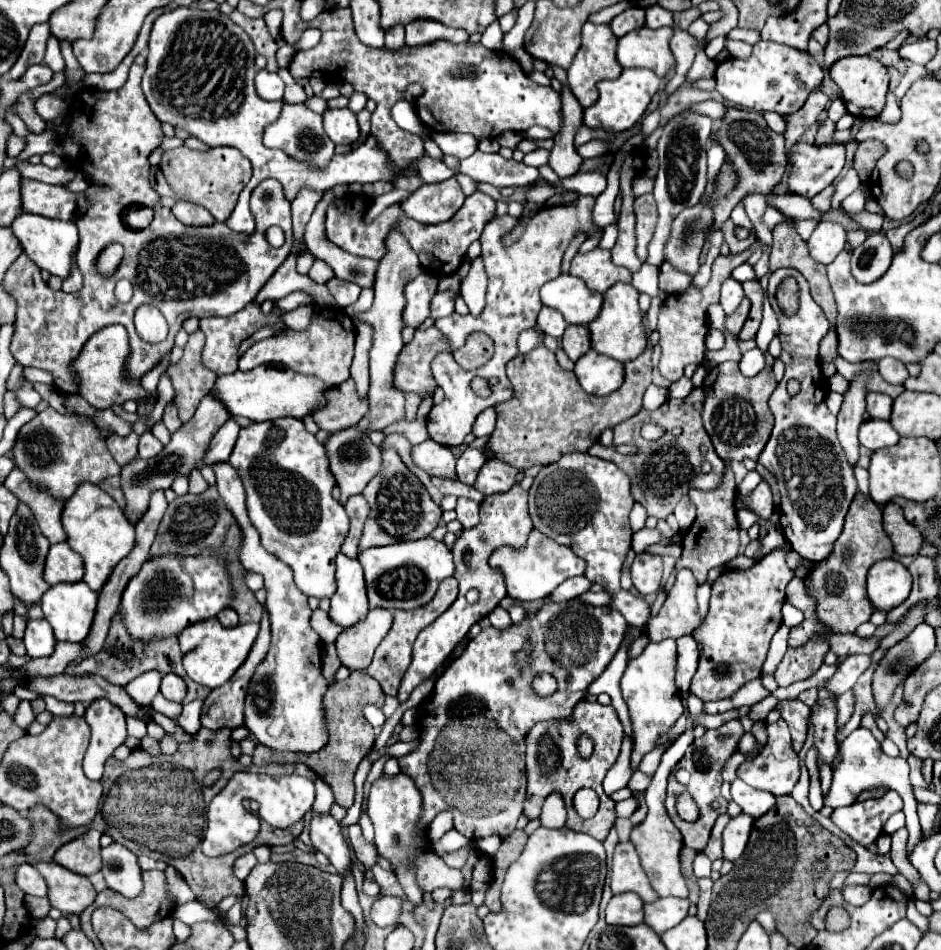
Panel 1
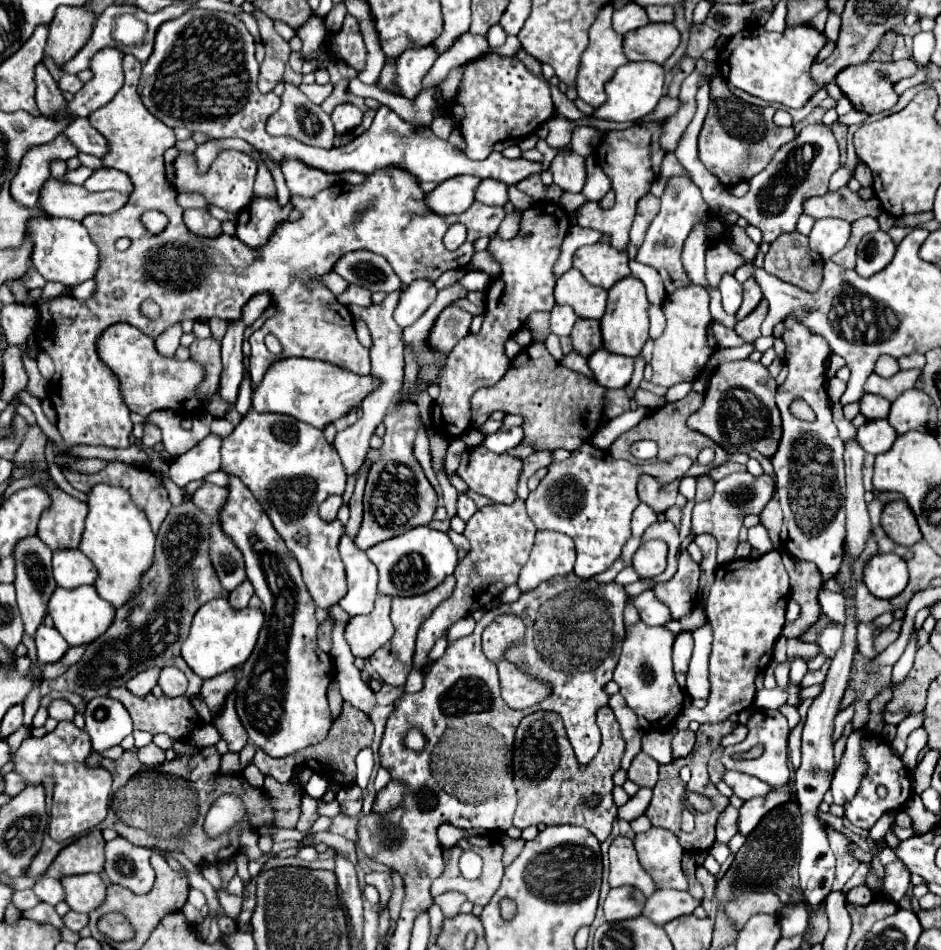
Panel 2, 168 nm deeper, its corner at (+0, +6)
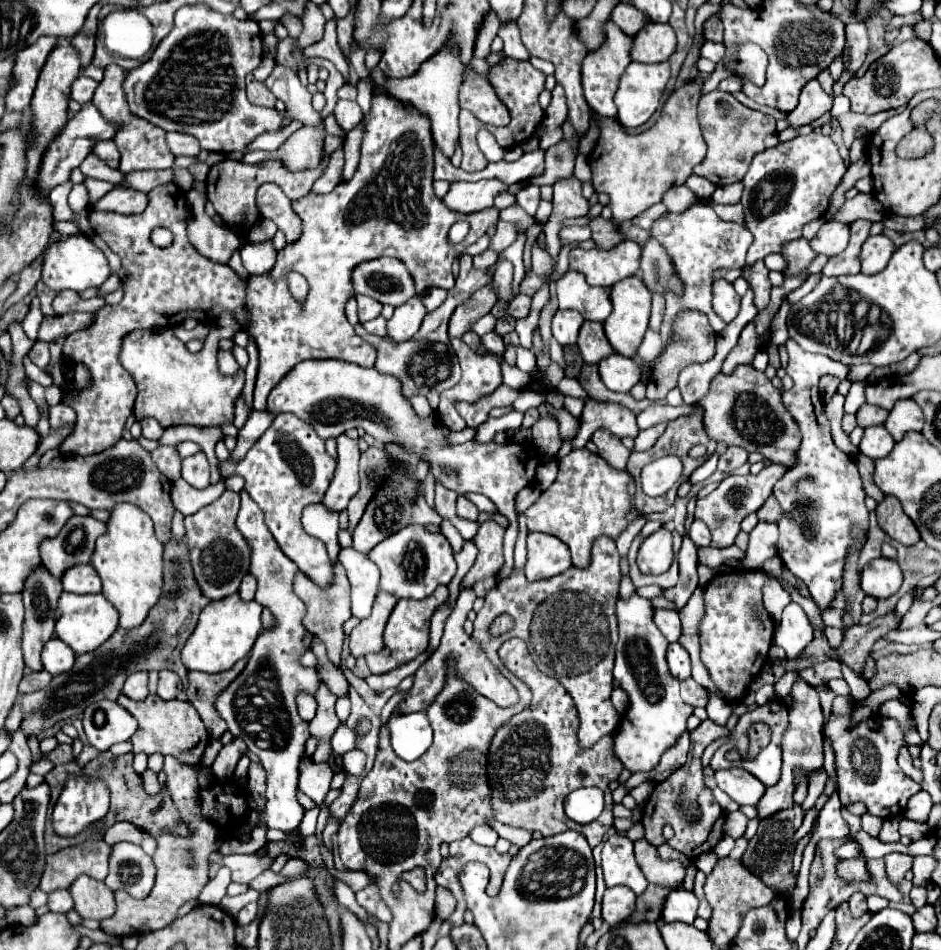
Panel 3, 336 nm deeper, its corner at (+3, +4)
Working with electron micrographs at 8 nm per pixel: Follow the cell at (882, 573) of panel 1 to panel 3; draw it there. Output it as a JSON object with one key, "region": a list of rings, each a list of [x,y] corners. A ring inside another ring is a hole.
{"region":[[[887,557],[869,561],[861,571],[861,589],[875,599],[887,599],[899,591],[903,573],[899,565]]]}

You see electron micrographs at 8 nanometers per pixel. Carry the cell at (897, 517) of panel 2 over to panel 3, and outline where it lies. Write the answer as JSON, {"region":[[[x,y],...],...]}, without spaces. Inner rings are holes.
{"region":[[[885,497],[883,503],[877,505],[877,521],[879,527],[895,541],[903,545],[913,545],[919,541],[919,531],[913,521],[905,515],[901,503],[895,497]]]}

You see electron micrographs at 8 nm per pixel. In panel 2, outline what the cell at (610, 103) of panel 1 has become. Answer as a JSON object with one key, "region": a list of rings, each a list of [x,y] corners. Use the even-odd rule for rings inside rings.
{"region":[[[652,61],[628,63],[616,71],[612,81],[608,81],[608,85],[606,85],[608,101],[596,109],[594,117],[616,121],[616,123],[638,121],[654,111],[654,107],[658,105],[658,101],[662,97],[662,91],[664,91],[664,67],[662,65],[656,65]]]}

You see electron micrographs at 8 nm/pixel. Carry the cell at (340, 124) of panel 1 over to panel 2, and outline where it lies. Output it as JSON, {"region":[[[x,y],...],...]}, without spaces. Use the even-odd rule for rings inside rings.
{"region":[[[342,103],[342,105],[338,105],[334,109],[332,121],[334,121],[336,133],[348,133],[348,131],[352,131],[354,127],[360,125],[362,111],[356,105],[352,105],[352,103]]]}

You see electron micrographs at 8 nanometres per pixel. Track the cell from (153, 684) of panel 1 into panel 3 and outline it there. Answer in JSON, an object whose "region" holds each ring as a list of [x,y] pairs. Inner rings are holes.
{"region":[[[141,671],[141,673],[129,675],[127,681],[125,681],[125,687],[123,687],[123,695],[127,695],[133,701],[143,701],[149,695],[149,691],[147,691],[147,673]]]}

